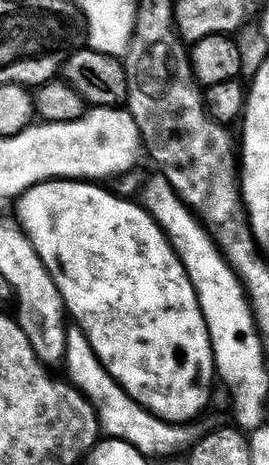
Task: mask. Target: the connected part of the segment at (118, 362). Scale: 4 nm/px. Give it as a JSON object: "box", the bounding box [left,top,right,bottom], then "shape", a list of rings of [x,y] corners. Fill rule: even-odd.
{"box":[17,180,215,423],"shape":[[[54,180],[51,182],[40,182],[35,188],[31,188],[21,195],[17,206],[17,218],[20,229],[30,244],[34,246],[35,252],[41,257],[43,265],[54,281],[55,288],[61,297],[68,317],[77,321],[76,329],[84,334],[86,340],[93,349],[96,356],[107,373],[114,381],[125,390],[144,410],[148,410],[155,417],[161,418],[169,423],[192,423],[206,413],[205,405],[209,402],[209,385],[215,382],[215,367],[209,344],[209,333],[205,327],[205,318],[197,307],[197,293],[192,290],[172,247],[169,245],[165,235],[161,233],[160,227],[153,222],[152,218],[138,206],[136,201],[124,202],[113,194],[104,190],[104,185],[94,184],[89,180]]]}

